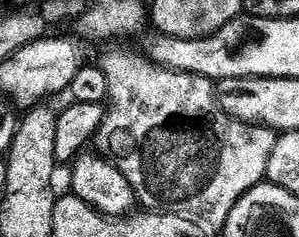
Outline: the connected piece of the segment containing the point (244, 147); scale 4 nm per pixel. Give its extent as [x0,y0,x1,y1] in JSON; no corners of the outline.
[103,53,278,217]

